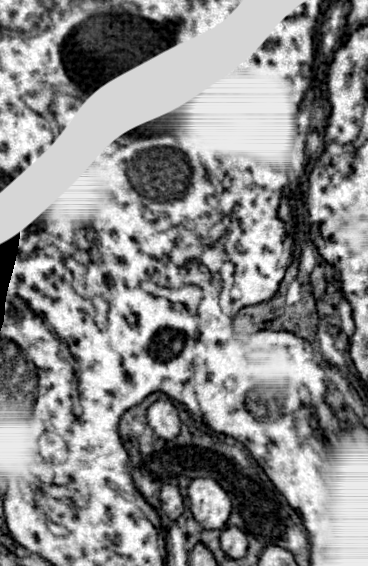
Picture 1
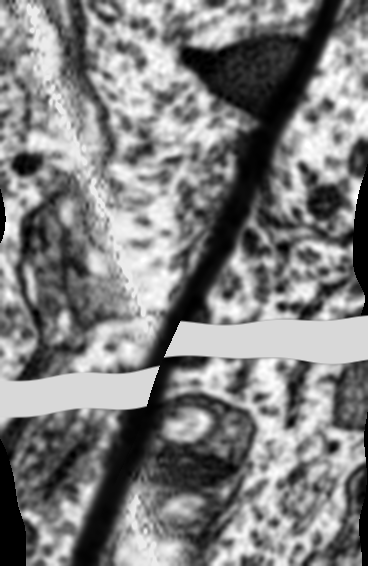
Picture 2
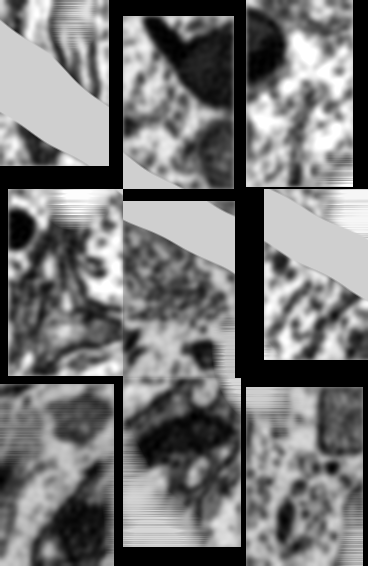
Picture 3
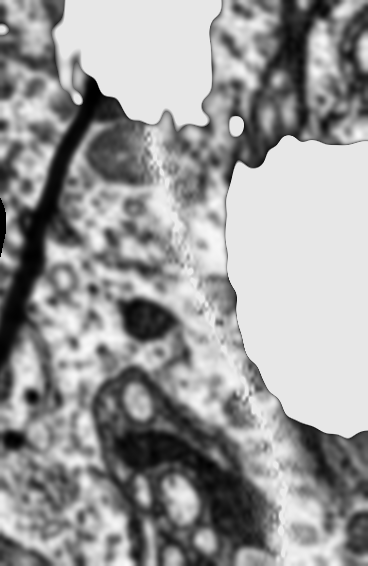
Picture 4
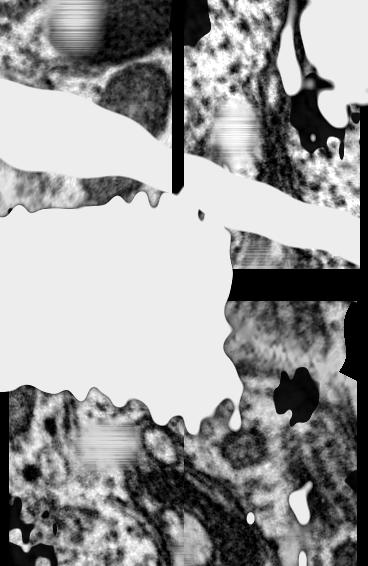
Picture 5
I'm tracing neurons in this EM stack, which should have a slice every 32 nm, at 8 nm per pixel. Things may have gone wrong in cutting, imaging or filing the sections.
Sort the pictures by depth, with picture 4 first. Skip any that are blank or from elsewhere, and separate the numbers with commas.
4, 5, 1, 2, 3

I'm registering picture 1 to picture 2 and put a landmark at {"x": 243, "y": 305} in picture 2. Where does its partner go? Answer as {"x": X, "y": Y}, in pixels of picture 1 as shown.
{"x": 119, "y": 336}

